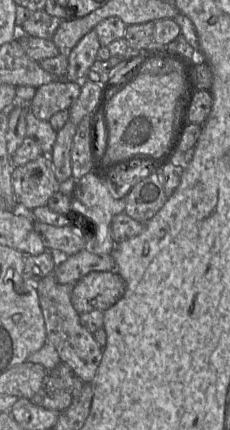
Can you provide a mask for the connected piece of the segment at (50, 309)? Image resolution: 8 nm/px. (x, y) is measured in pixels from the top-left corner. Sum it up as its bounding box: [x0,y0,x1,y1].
[35,273,103,384]

